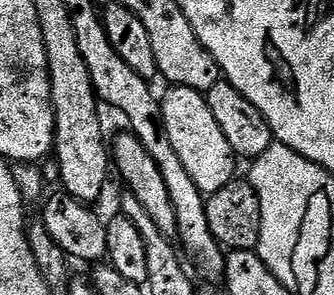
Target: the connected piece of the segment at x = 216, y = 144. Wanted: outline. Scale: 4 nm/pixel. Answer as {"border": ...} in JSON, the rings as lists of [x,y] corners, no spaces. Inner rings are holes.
{"border":[[[169,86],[164,98],[160,99],[163,108],[163,120],[167,124],[167,136],[171,136],[171,144],[183,168],[187,168],[187,176],[195,180],[195,188],[208,196],[219,192],[228,182],[234,181],[239,165],[239,159],[233,153],[231,144],[227,144],[227,136],[223,136],[223,128],[211,116],[208,97],[202,91],[183,88],[182,86]]]}

